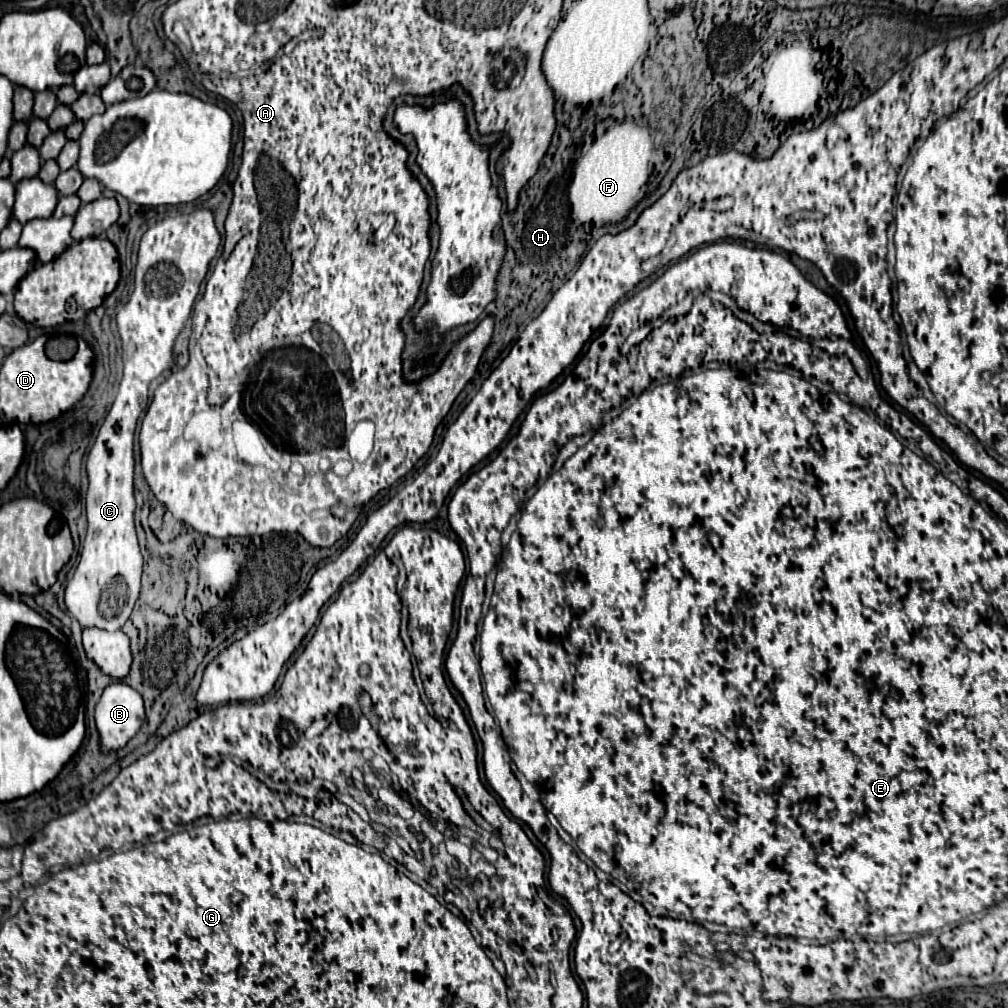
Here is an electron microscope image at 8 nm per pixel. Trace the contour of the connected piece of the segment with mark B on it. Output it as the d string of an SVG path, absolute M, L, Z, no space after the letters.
M116 682L106 686L102 698L96 704L96 728L100 734L100 748L104 754L124 748L140 730L146 719L142 696Z

